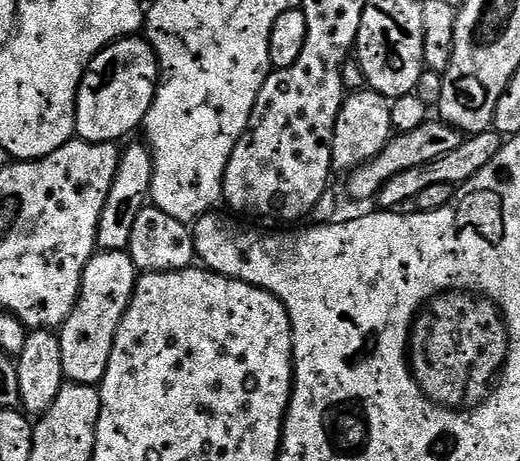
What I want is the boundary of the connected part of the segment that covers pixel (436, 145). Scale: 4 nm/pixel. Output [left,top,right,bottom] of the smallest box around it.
[346,119,464,201]

